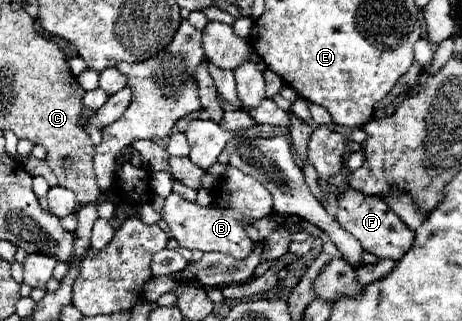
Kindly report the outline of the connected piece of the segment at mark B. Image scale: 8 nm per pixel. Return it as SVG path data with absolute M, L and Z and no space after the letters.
M229 172L223 176L217 188L213 188L213 204L203 208L199 204L181 204L181 196L169 194L165 198L161 218L167 222L173 238L181 248L201 250L201 252L225 252L233 258L245 258L253 251L255 243L243 230L243 224L251 224L257 218L263 218L273 212L273 198L259 180L243 174Z

